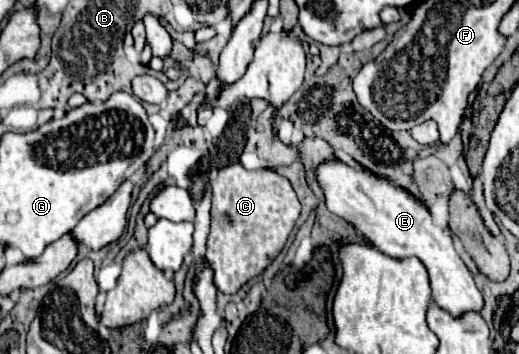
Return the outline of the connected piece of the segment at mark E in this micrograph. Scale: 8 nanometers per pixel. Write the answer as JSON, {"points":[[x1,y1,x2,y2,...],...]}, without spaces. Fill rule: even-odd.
{"points":[[325,162,319,166,319,182,325,190,325,202,327,202,327,208,345,218,347,222,351,222,355,228,357,228,357,234,365,236,377,250,381,250,383,254,395,258,395,260,405,260,405,258,419,258,423,262,423,266,427,268,429,272,429,278,431,278,431,288,433,288,433,302,445,310,447,314,451,314,453,318,459,318,463,316,465,312,481,312,483,310,483,296,481,292,477,290,475,286,475,280,469,272,469,268,465,266,465,262,461,260,455,244,453,244,453,238,443,230,439,228,433,220,431,220,431,214,421,208,407,192,399,190,391,180,387,178,381,178,381,176,375,176,359,166,349,166,349,164,343,164,343,162]]}

